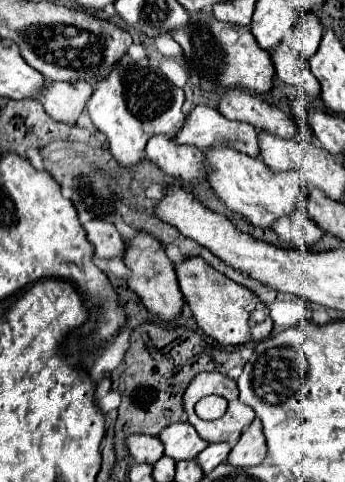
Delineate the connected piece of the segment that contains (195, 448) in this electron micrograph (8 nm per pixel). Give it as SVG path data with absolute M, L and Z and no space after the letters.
M173 423L165 427L159 435L165 445L165 455L173 457L175 461L181 459L195 459L209 443L197 435L191 423Z

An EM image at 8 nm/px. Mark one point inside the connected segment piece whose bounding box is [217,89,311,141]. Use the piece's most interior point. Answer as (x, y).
(235, 104)

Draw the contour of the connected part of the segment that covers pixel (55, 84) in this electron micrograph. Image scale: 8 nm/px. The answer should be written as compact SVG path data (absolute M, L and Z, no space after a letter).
M79 79L75 83L67 81L45 81L43 91L39 93L41 105L45 111L61 123L75 123L81 111L87 105L87 97L91 97L93 87Z

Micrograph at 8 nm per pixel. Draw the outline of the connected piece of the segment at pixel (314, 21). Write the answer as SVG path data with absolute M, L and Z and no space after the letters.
M315 11L301 13L295 23L295 47L293 47L295 53L311 57L319 47L321 35L323 35L323 25L317 13Z

